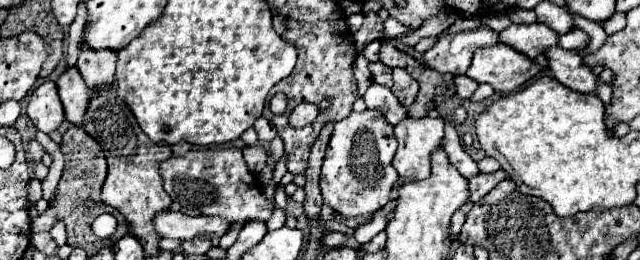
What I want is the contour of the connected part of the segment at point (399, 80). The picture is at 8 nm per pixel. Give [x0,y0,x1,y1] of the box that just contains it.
[393,68,417,106]

